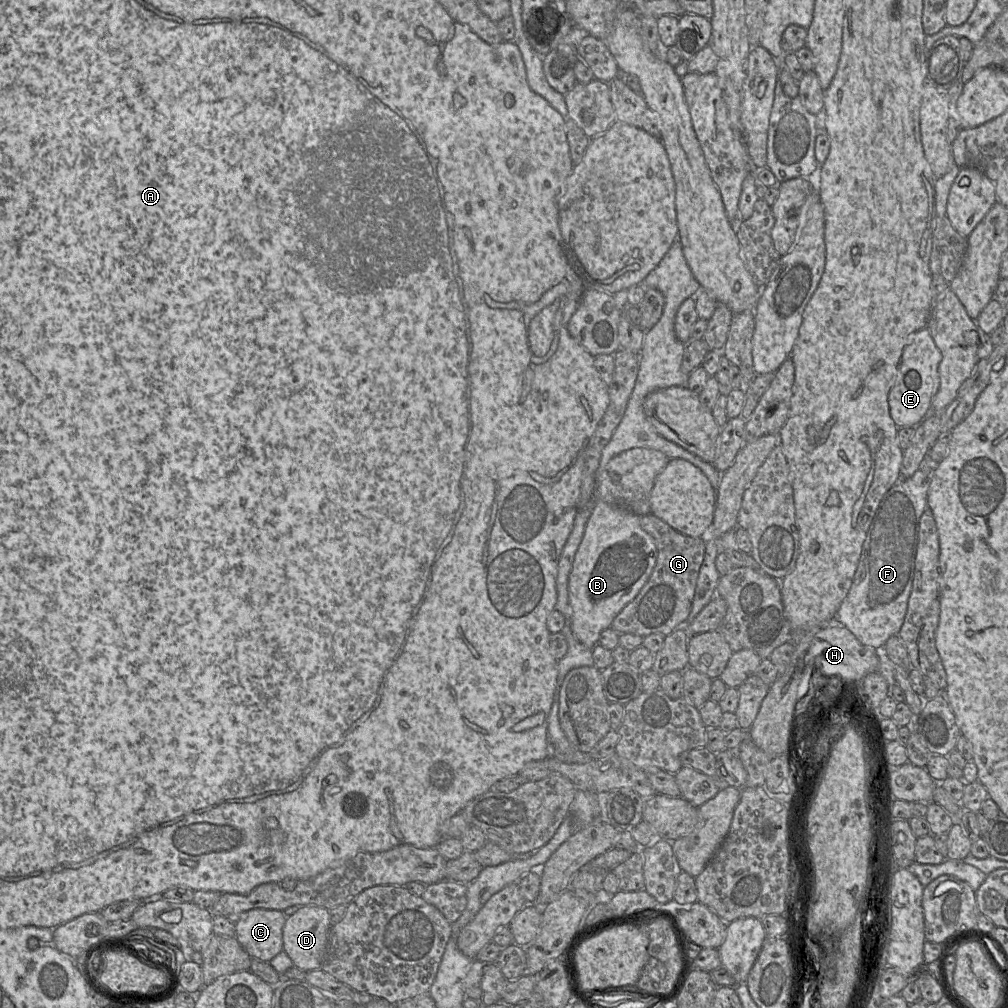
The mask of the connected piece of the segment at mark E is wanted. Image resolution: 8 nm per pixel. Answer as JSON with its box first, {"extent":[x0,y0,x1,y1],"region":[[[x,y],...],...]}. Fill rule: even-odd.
{"extent":[888,328,942,428],"region":[[[927,328],[916,332],[905,345],[888,395],[890,415],[898,428],[916,427],[931,412],[932,400],[940,386],[938,366],[941,360],[942,354]]]}

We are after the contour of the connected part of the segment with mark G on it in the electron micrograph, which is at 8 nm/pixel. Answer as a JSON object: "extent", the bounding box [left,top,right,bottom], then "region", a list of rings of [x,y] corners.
{"extent":[610,514,706,637],"region":[[[653,514],[640,517],[640,525],[652,536],[657,547],[655,567],[637,596],[614,618],[610,627],[619,634],[642,637],[661,633],[665,637],[688,623],[706,543],[702,537],[684,535]]]}

